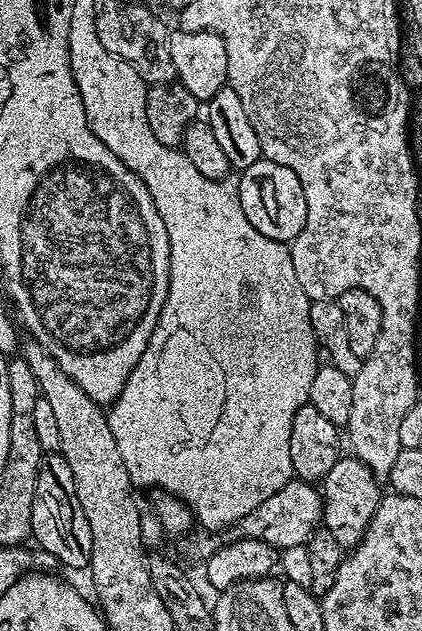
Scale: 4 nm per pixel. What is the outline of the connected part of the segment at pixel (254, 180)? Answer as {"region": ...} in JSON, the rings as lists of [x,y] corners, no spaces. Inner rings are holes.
{"region":[[[262,159],[240,170],[239,177],[237,194],[243,215],[247,215],[247,223],[267,239],[292,243],[307,223],[307,195],[303,195],[299,175],[295,175],[291,167],[283,167],[283,163]]]}

